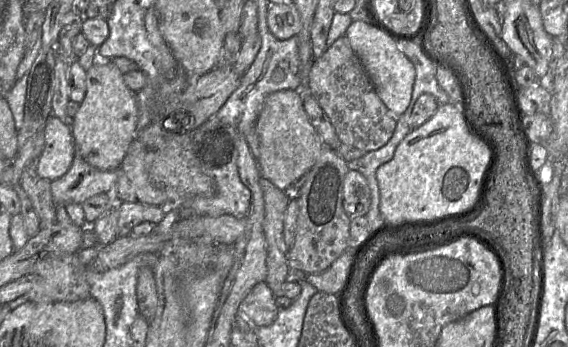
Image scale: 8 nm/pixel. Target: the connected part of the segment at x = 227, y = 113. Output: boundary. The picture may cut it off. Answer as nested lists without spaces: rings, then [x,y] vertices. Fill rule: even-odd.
[[[258,21],[258,35],[261,39],[261,47],[252,65],[241,75],[240,86],[212,117],[191,132],[195,155],[202,171],[213,179],[216,192],[210,197],[197,196],[191,199],[185,208],[179,211],[181,218],[188,217],[185,211],[190,211],[197,216],[246,217],[250,209],[251,192],[242,183],[238,173],[239,139],[245,138],[248,131],[256,127],[260,110],[269,94],[281,90],[298,91],[301,89],[297,35],[287,40],[279,40],[270,32],[267,21]],[[276,69],[281,69],[284,73],[284,79],[281,82],[272,80]]]

